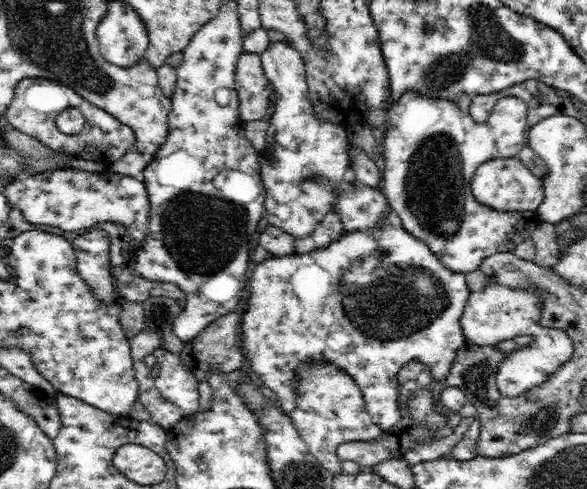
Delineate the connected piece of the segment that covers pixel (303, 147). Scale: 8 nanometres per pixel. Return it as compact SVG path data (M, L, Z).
M273 42L260 55L262 68L273 84L277 105L273 115L268 116L267 145L258 152L261 179L266 191L264 209L268 223L273 224L294 238L308 236L315 226L329 213L336 198L336 187L343 183L343 173L349 168L347 133L342 125L323 120L316 115L306 80L306 69L301 54L285 42Z

